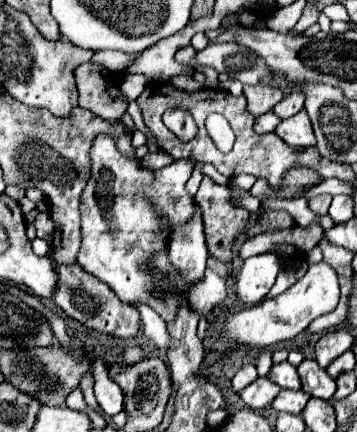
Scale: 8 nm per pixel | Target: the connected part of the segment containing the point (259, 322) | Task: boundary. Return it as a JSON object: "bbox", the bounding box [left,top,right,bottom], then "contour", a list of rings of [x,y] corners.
{"bbox":[206,260,340,354],"contour":[[[324,260],[310,264],[308,272],[296,284],[292,284],[284,294],[280,294],[276,298],[266,298],[264,302],[260,302],[252,308],[244,308],[244,310],[238,310],[236,314],[232,314],[220,330],[206,336],[206,350],[224,354],[230,348],[234,348],[236,344],[270,346],[276,342],[292,340],[296,334],[306,330],[312,320],[316,320],[322,314],[332,312],[338,304],[338,298],[340,298],[338,272]]]}

